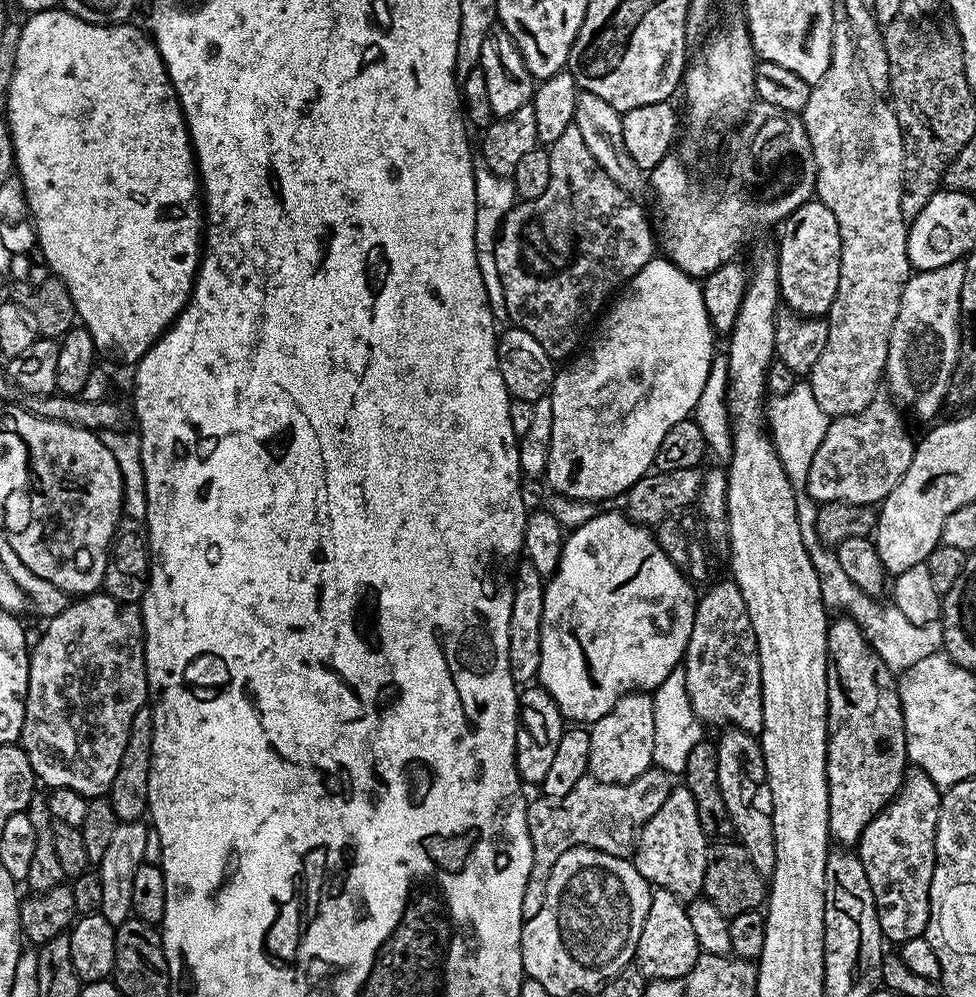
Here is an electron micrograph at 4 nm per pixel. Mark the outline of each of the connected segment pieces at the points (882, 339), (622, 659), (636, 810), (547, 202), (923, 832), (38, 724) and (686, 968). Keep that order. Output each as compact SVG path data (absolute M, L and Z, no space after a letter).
M837 22L832 27L830 66L823 78L812 85L810 102L806 102L802 119L816 163L815 199L823 202L826 210L834 214L842 234L838 294L834 294L834 302L826 317L826 347L818 362L814 362L810 383L814 398L818 398L818 406L822 406L827 416L858 415L881 391L890 330L894 330L902 290L914 269L908 257L908 224L900 201L904 193L904 135L891 103L872 89L866 74L860 69L852 36L848 25L843 22Z
M623 511L600 512L589 518L585 524L577 526L573 532L569 531L564 538L562 558L555 575L549 577L544 586L544 601L542 602L542 662L540 663L539 687L545 688L554 698L558 710L564 715L565 721L575 722L580 726L591 726L598 718L602 718L627 692L642 692L654 690L669 674L683 661L690 642L691 627L694 626L697 593L692 593L693 581L681 572L680 567L662 550L656 541L653 529L635 520L629 520Z
M655 766L647 768L642 775L634 778L629 784L607 784L596 780L591 774L584 776L566 798L550 798L544 796L540 800L532 800L528 805L528 833L532 843L532 869L530 878L526 882L526 894L522 894L522 914L525 920L534 918L538 910L542 910L542 898L546 898L546 882L550 878L550 870L562 854L571 848L597 848L606 854L614 854L625 858L631 857L636 851L636 839L641 830L654 818L658 806L666 802L674 787L673 777Z
M575 126L565 130L559 138L554 138L554 142L548 148L548 157L550 158L550 186L546 186L546 194L542 194L542 198L537 200L517 203L516 207L508 212L504 225L500 227L500 235L496 242L496 257L498 258L498 278L502 278L502 291L506 294L508 320L515 327L526 330L526 334L538 338L538 342L542 342L542 350L546 350L546 354L553 362L564 362L581 347L579 344L580 339L584 336L584 331L591 326L592 319L594 319L594 324L597 317L605 311L606 305L613 299L612 291L619 284L620 287L627 285L628 281L634 278L634 274L638 274L638 270L642 270L642 266L646 266L654 259L654 252L652 252L654 228L653 225L652 228L648 225L648 216L644 213L643 206L636 201L639 199L634 198L633 193L622 190L622 186L618 186L618 182L614 182L614 178L610 178L610 174L606 174L606 170L602 170L602 166L598 166L598 162L594 162L594 154L590 154L586 141L582 139L581 132Z
M912 766L904 774L900 793L885 806L862 830L858 845L858 855L866 870L866 878L870 878L870 890L874 894L874 902L878 910L878 926L882 930L885 941L899 946L914 938L923 936L930 915L930 882L936 865L936 827L940 813L941 789L937 788L921 768Z
M89 594L83 598L77 599L75 602L69 603L66 610L62 610L56 616L51 617L47 621L48 624L44 628L44 633L40 636L40 641L33 643L30 648L28 658L28 689L26 690L26 702L24 703L24 721L22 722L22 730L18 741L19 747L23 748L26 758L30 762L33 774L36 775L37 781L41 785L45 784L45 789L65 788L66 790L78 790L78 794L86 797L102 796L107 797L110 786L114 782L114 778L118 774L118 766L122 762L122 753L126 751L126 738L130 738L130 722L134 722L134 714L138 714L138 710L145 707L148 700L148 679L146 678L146 662L144 661L144 619L140 616L140 609L135 603L120 603L115 598L107 594Z
M656 888L650 902L650 914L646 914L646 926L642 926L642 938L638 938L634 964L649 981L684 980L701 954L698 938L694 938L694 926L690 926L687 907L679 896L670 894L665 888Z

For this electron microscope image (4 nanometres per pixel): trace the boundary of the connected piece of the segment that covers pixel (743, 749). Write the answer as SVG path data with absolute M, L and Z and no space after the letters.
M729 727L715 741L718 750L718 786L730 814L735 839L750 854L754 870L765 878L774 874L776 843L774 842L774 818L772 817L772 795L764 765L764 755L757 737L741 728Z

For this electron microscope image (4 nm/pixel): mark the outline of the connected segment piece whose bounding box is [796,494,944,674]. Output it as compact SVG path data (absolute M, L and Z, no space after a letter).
M806 494L797 499L796 513L798 514L799 529L802 533L803 545L810 557L818 576L819 594L825 612L829 614L845 614L856 621L863 636L879 657L886 662L886 666L894 674L899 674L914 666L919 659L928 658L944 647L944 626L941 621L927 623L920 627L907 621L902 610L896 604L879 600L877 597L866 595L859 590L854 582L846 575L846 570L838 562L833 547L823 544L817 532L817 510L819 505Z

